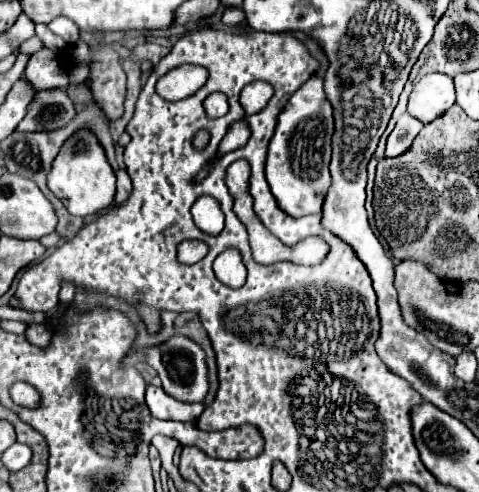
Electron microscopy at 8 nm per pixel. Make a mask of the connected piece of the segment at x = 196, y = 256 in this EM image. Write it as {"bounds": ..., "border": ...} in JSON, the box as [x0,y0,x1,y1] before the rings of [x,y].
{"bounds":[178,240,208,260],"border":[[[186,240],[178,246],[178,260],[202,260],[208,254],[208,246],[200,240]]]}

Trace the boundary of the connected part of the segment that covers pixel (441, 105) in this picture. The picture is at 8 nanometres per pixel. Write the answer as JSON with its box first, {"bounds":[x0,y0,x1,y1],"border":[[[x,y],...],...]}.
{"bounds":[408,74,456,124],"border":[[[426,74],[414,84],[408,112],[428,124],[442,116],[456,102],[454,80],[448,74]]]}

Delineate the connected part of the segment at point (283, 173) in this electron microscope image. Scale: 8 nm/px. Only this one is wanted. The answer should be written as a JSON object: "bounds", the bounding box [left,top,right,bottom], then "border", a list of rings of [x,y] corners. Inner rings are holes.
{"bounds":[266,76,334,218],"border":[[[312,76],[296,94],[288,100],[286,108],[278,118],[276,132],[268,146],[266,160],[266,180],[278,206],[292,218],[302,218],[308,214],[320,214],[324,196],[330,188],[330,140],[334,132],[332,104],[324,94],[324,80]]]}

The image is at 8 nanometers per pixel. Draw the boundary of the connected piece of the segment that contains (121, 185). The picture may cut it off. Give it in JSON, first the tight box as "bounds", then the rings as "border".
{"bounds":[114,170,132,206],"border":[[[118,170],[118,174],[116,174],[116,204],[114,206],[120,206],[122,202],[126,202],[130,192],[132,192],[132,182],[130,182],[128,172]]]}

